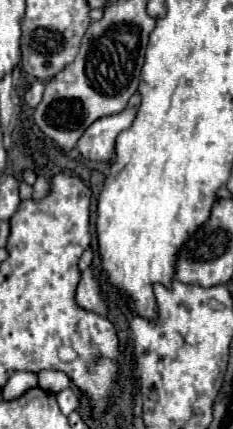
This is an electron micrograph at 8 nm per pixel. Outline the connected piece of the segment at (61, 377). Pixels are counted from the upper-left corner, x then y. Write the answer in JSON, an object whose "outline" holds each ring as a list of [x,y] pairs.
{"outline":[[[43,370],[39,372],[39,386],[47,392],[61,392],[65,390],[67,386],[71,384],[71,378],[65,374],[65,372],[59,372],[59,370]]]}

